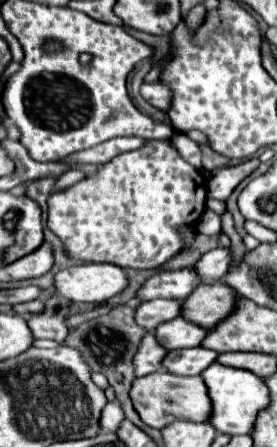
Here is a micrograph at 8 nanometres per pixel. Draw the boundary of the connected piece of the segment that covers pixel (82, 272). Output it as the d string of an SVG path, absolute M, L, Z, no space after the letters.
M77 264L55 276L55 290L71 302L107 302L127 286L127 272L115 264Z

